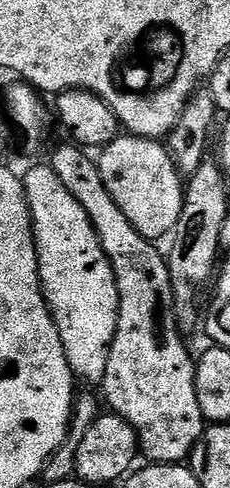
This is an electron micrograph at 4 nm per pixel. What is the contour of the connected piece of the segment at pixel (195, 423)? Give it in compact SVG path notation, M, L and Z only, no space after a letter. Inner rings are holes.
M76 144L57 146L53 150L51 165L55 176L63 180L67 192L83 204L83 212L91 220L95 232L99 236L99 244L115 272L115 280L119 288L119 320L115 328L113 343L109 345L107 356L107 372L103 389L109 401L108 409L118 414L131 424L137 433L137 444L142 455L145 454L153 464L181 464L192 455L195 444L201 438L207 425L203 412L199 408L199 396L195 396L194 355L189 355L185 347L182 331L177 328L177 317L173 307L173 289L171 288L171 272L164 253L156 250L150 239L138 232L135 224L123 216L123 208L111 200L111 192L107 192L107 184L103 184L103 176L97 167L97 158L88 149Z

